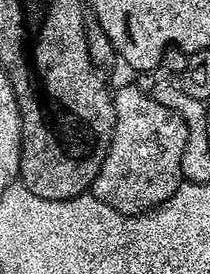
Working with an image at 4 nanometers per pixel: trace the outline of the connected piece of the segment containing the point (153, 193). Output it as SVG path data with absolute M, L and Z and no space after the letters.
M124 86L115 91L112 99L116 123L110 140L110 148L102 160L102 168L92 182L90 192L102 204L110 204L119 214L146 214L161 206L170 195L180 187L182 172L182 152L186 148L188 129L182 120L166 104L158 104L147 89L139 90L136 86Z

